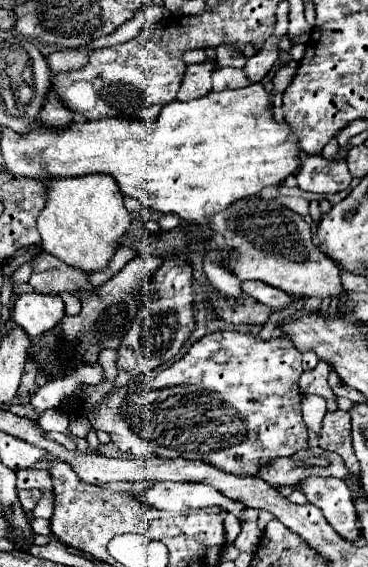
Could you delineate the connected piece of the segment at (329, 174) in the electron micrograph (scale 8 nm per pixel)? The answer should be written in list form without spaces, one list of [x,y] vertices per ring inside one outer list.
[[[300,155],[300,165],[296,171],[298,187],[312,193],[336,193],[344,191],[352,175],[346,161],[328,161],[320,155]]]

